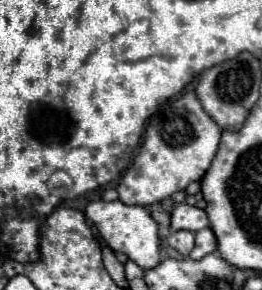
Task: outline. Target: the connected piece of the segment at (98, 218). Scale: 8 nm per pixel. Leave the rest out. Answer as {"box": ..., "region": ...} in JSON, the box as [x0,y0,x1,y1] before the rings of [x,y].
{"box":[86,200,160,270],"region":[[[96,200],[86,206],[86,216],[94,222],[100,236],[114,252],[124,252],[132,262],[136,262],[144,270],[154,268],[160,262],[158,224],[144,206],[126,206],[120,200],[114,200],[114,202]]]}

